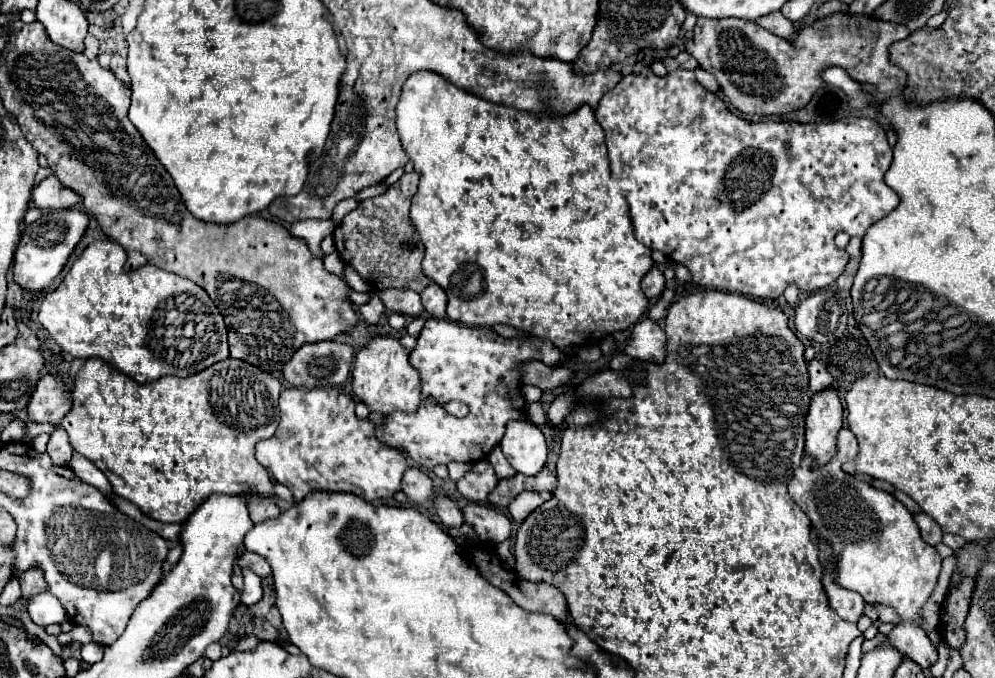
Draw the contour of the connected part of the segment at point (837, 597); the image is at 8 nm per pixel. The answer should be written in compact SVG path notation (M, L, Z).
M818 538L818 544L820 544L818 558L820 558L822 568L824 568L822 584L824 584L824 590L826 590L830 608L836 610L844 620L858 622L858 618L860 618L862 612L864 612L864 604L866 604L864 598L862 598L858 592L852 592L852 590L842 588L842 586L836 582L834 554L832 554L832 550L830 550L830 544L828 544L826 540L822 540L822 538Z

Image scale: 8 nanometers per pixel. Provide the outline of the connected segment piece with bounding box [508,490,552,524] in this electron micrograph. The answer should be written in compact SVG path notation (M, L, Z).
M524 490L520 492L510 504L508 504L508 510L510 510L510 516L514 522L522 522L532 510L536 510L540 504L544 504L552 494L550 492L530 492L530 490Z

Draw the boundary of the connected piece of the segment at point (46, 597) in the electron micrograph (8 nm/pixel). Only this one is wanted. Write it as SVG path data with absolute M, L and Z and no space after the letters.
M50 592L30 598L28 614L32 622L42 628L46 628L48 624L62 624L66 620L66 610L62 610L62 604L58 602L58 598L54 598Z

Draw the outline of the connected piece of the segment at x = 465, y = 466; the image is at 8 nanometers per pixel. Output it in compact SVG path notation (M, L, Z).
M450 462L447 464L448 476L451 480L457 481L464 476L471 467L472 463Z

